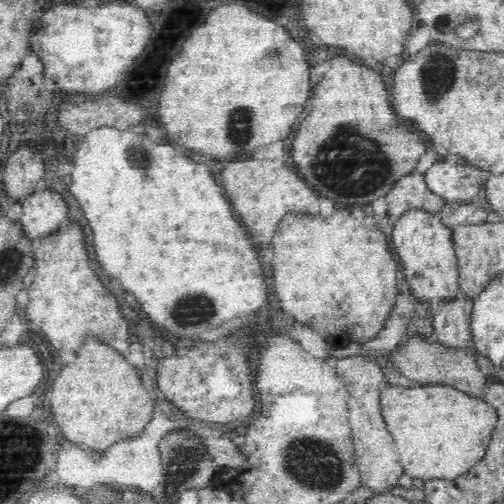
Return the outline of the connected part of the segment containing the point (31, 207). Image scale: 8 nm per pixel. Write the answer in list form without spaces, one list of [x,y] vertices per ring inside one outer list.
[[[47,186],[34,190],[20,204],[24,214],[19,222],[26,235],[34,239],[34,242],[58,231],[68,219],[69,208],[66,200],[60,196],[60,192],[54,192]]]

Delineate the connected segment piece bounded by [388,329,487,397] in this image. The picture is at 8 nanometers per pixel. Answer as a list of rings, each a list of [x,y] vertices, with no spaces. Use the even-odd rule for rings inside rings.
[[[414,329],[412,338],[388,356],[401,375],[413,380],[417,385],[447,384],[465,391],[466,394],[482,397],[486,389],[487,373],[476,363],[473,351],[459,347],[446,347],[441,343],[432,342],[432,339],[425,333]]]

